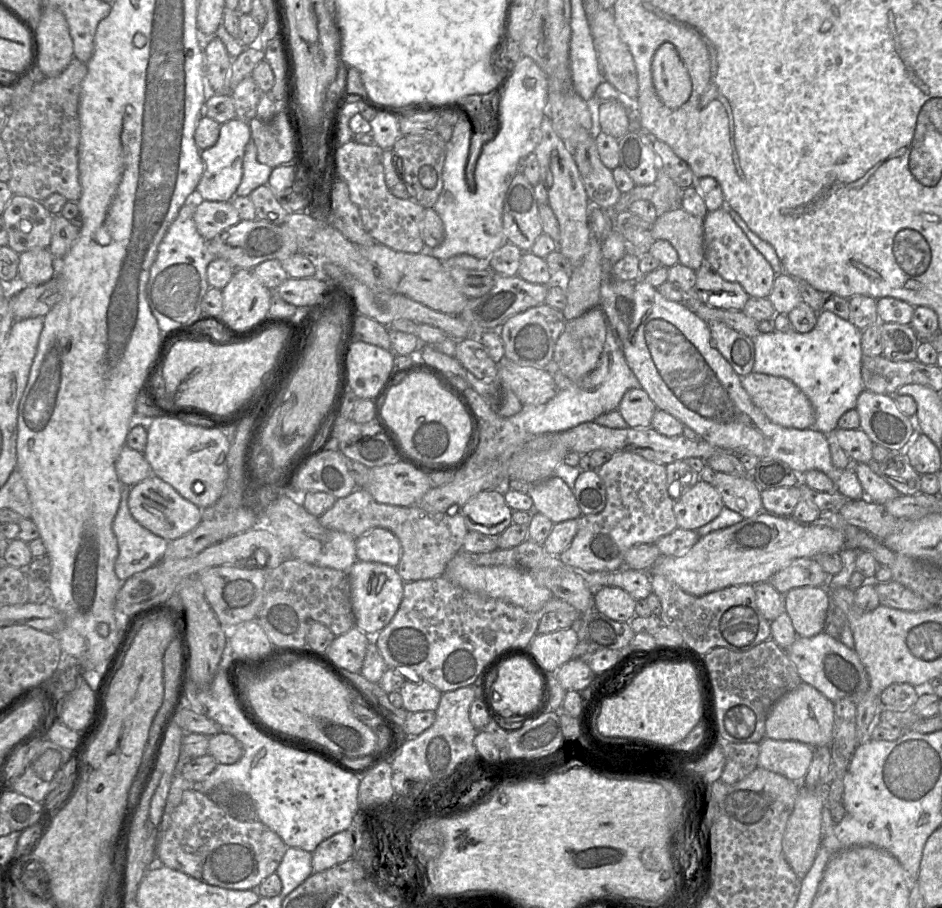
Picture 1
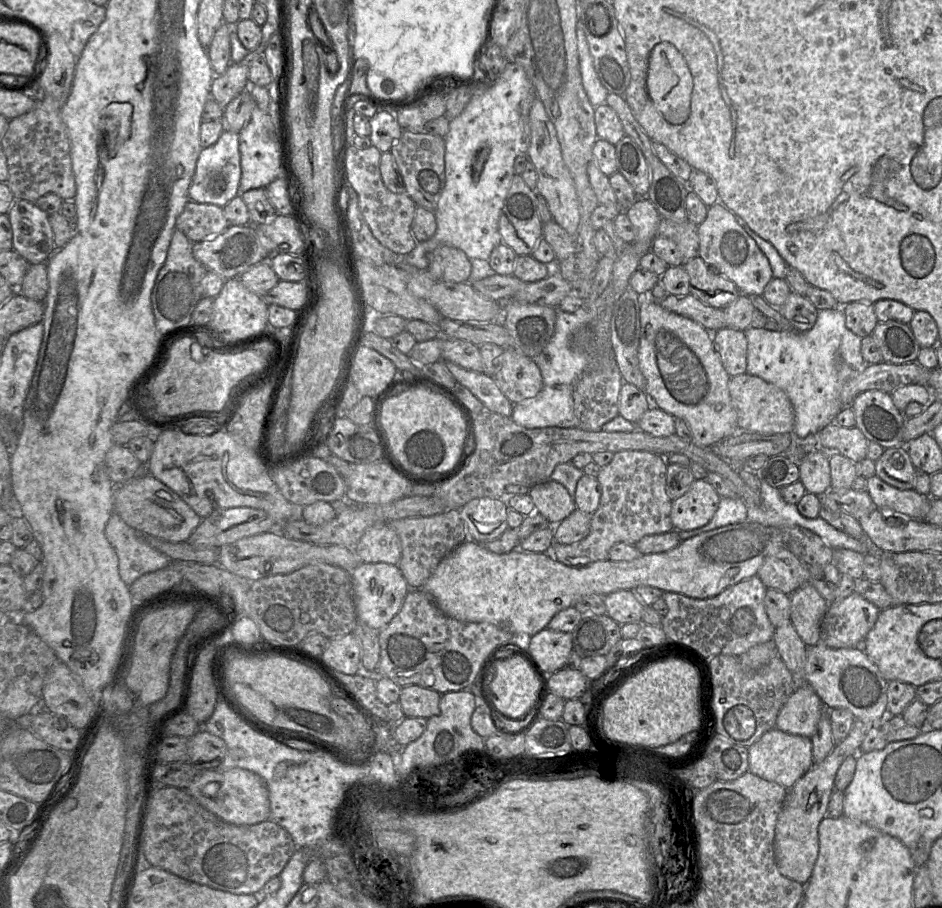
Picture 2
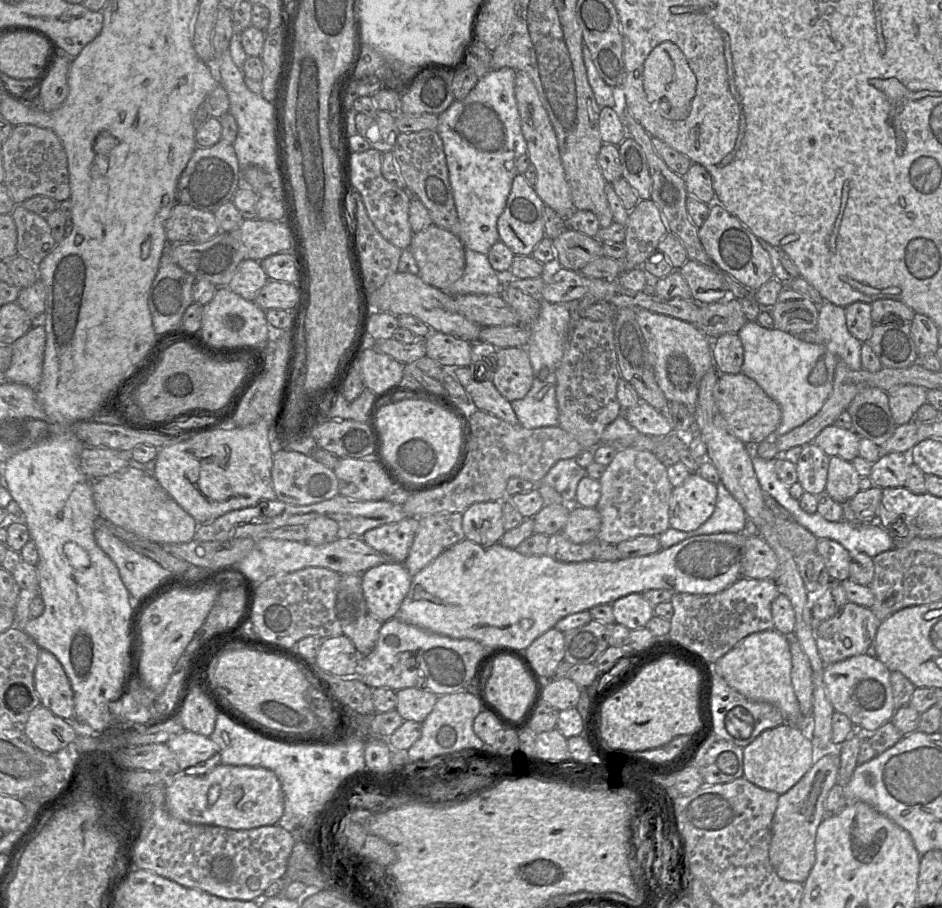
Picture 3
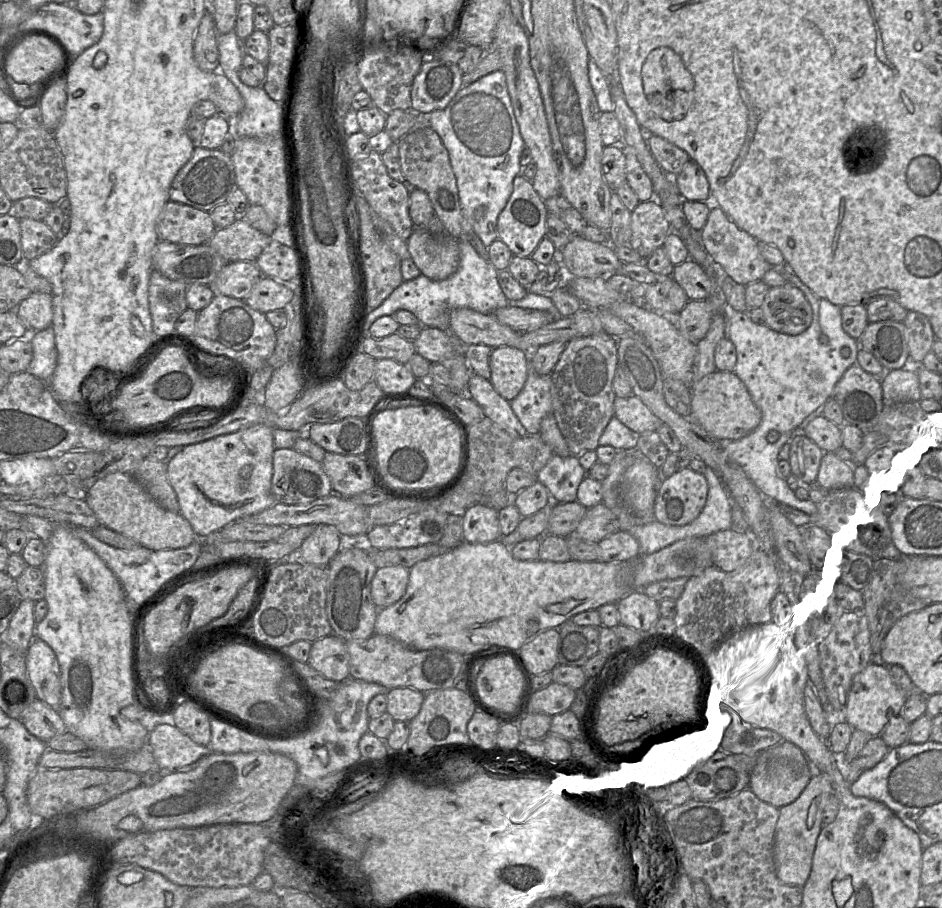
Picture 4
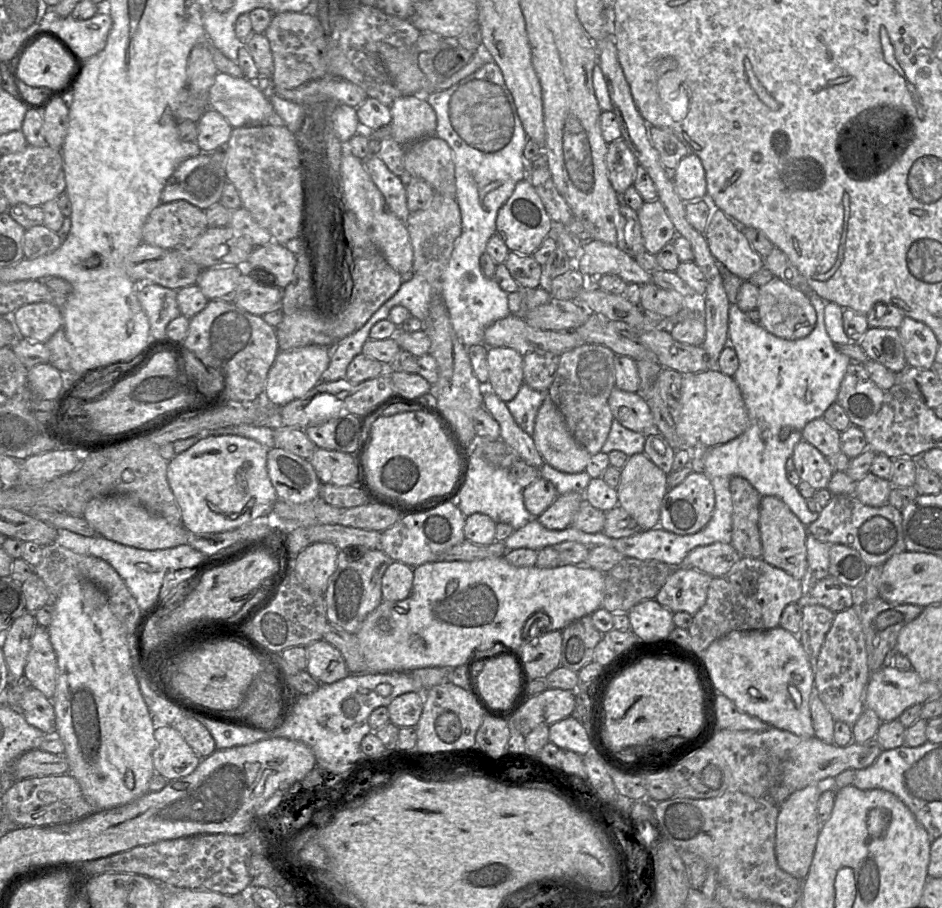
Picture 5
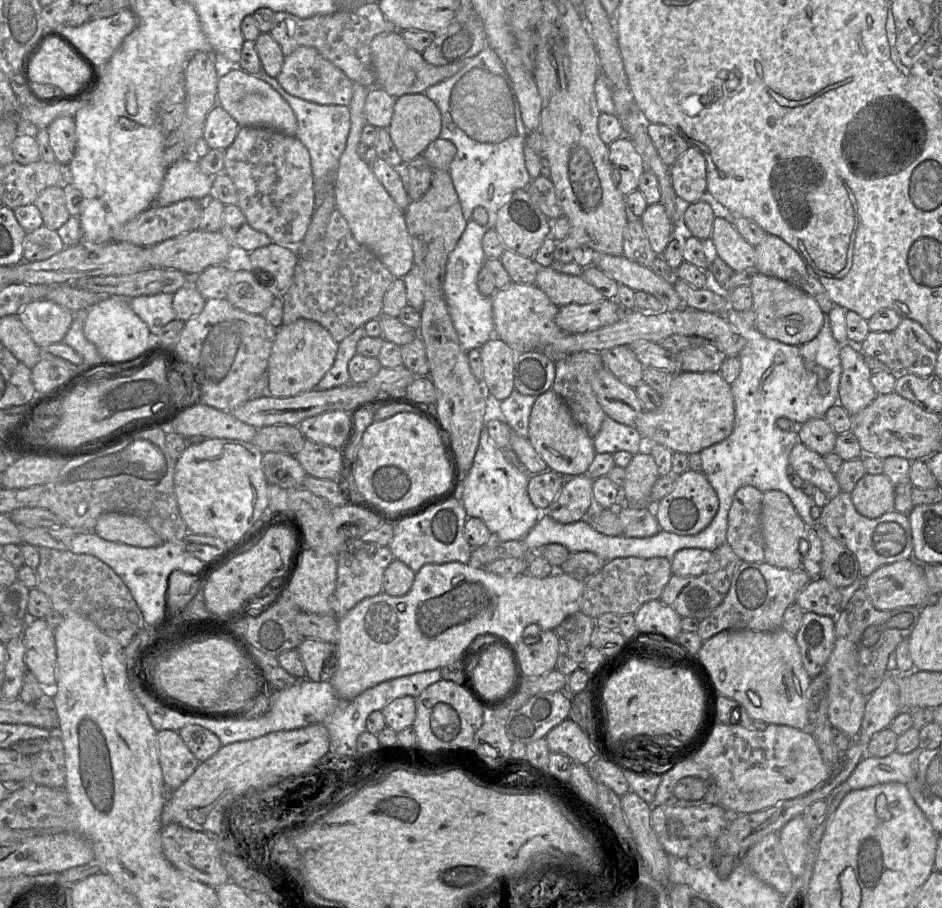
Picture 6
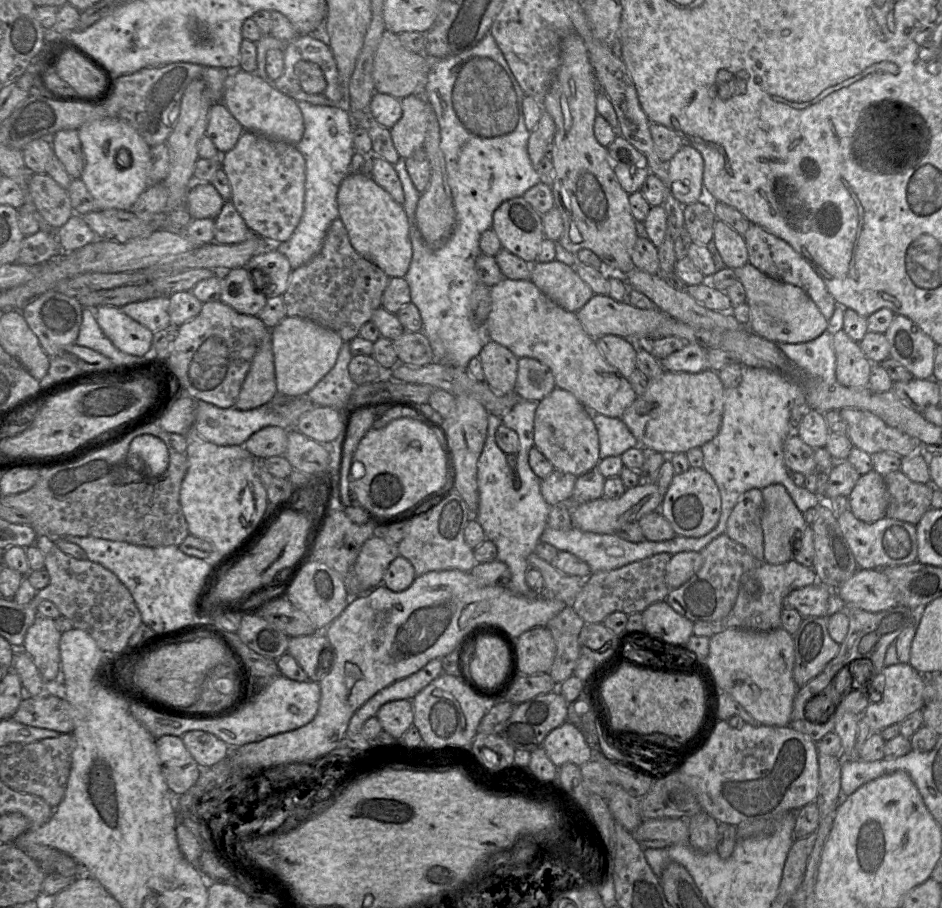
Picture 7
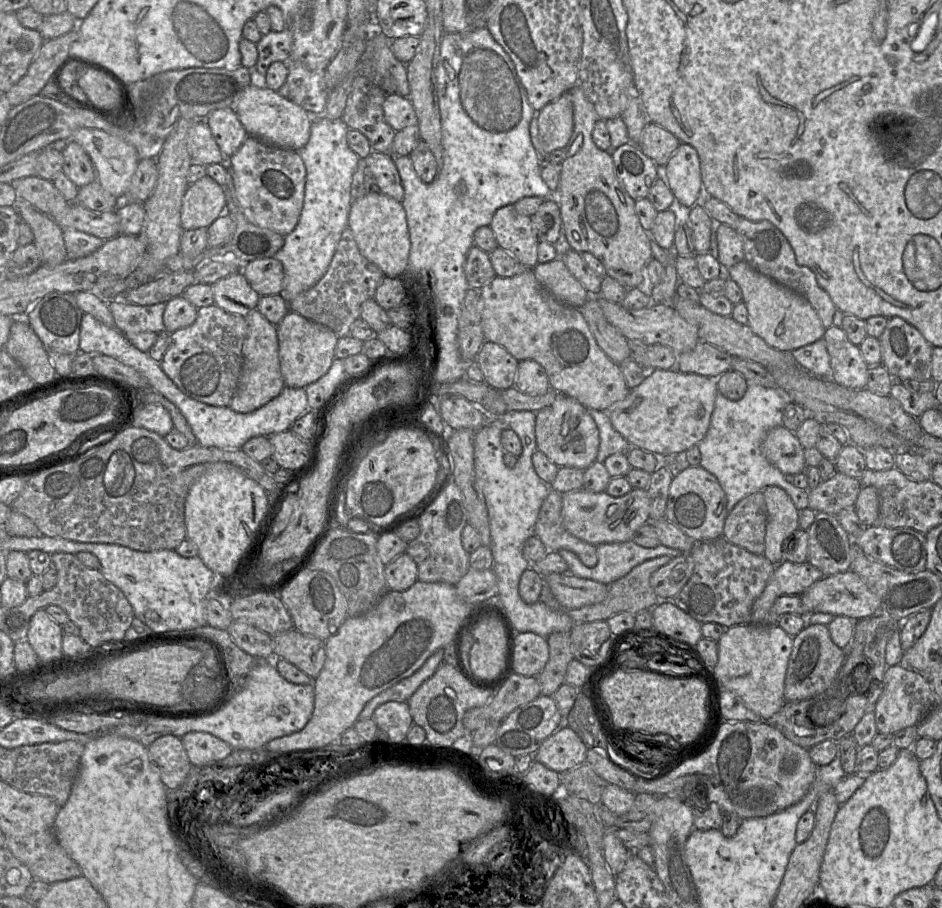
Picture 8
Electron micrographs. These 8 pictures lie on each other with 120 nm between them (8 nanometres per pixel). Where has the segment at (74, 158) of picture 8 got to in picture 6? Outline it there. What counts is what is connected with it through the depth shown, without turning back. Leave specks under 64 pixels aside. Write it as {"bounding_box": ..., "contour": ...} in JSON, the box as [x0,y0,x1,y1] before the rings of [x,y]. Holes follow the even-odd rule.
{"bounding_box":[47,116,76,166],"contour":[[[72,116],[59,117],[48,126],[47,131],[56,161],[67,166],[73,157],[76,145],[74,118]]]}

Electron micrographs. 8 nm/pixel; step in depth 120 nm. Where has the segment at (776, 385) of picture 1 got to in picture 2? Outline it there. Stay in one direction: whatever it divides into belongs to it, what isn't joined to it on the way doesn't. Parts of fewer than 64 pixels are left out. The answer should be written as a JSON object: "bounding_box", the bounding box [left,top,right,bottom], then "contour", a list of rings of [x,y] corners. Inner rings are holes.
{"bounding_box":[729,373,794,435],"contour":[[[745,373],[730,378],[729,392],[742,430],[763,435],[793,432],[794,408],[787,394],[779,387],[758,376]]]}

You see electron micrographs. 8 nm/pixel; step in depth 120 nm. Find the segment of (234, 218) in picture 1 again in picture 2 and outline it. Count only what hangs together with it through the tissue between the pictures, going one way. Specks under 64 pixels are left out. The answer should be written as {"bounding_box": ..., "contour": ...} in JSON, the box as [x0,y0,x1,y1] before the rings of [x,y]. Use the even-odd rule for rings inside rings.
{"bounding_box":[176,200,230,242],"contour":[[[189,200],[176,219],[176,229],[194,242],[217,236],[230,226],[223,208],[215,204]]]}

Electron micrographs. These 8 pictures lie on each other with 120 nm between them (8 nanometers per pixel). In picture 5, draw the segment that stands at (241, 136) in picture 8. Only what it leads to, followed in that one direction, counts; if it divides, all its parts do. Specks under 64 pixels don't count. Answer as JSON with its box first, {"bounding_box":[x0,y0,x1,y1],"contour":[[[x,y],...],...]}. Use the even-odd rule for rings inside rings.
{"bounding_box":[196,108,233,152],"contour":[[[208,108],[198,121],[196,143],[202,152],[212,152],[221,144],[226,144],[233,127],[218,111]]]}

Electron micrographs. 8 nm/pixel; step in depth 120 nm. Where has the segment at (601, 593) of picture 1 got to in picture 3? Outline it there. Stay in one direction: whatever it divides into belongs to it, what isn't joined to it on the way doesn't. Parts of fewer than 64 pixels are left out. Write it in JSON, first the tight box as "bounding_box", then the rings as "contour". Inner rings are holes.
{"bounding_box":[612,593,655,630],"contour":[[[632,593],[617,599],[612,604],[615,623],[636,630],[647,626],[655,615],[654,606],[640,593]]]}

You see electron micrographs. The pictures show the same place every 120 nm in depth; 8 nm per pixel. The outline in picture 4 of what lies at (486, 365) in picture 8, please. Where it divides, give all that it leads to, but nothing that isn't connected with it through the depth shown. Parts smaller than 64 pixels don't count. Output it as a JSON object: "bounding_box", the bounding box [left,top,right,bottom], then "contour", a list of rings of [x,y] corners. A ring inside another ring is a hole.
{"bounding_box":[490,346,529,400],"contour":[[[500,346],[491,351],[490,382],[504,399],[513,400],[524,387],[528,376],[529,354],[511,346]]]}

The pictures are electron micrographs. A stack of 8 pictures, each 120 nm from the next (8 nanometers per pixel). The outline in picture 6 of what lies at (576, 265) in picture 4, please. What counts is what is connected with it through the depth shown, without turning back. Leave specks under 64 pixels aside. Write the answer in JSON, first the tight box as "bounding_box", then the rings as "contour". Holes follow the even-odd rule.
{"bounding_box":[594,255,689,311],"contour":[[[599,255],[594,265],[618,284],[632,290],[652,294],[663,302],[667,311],[682,311],[689,307],[674,289],[674,284],[668,283],[656,275],[650,268],[629,260],[624,255]]]}

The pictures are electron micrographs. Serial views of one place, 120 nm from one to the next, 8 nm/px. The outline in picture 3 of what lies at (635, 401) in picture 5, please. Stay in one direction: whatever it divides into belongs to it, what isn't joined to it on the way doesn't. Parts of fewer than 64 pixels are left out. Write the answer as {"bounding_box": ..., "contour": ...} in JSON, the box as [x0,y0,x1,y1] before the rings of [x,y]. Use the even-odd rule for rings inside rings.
{"bounding_box":[622,401,674,436],"contour":[[[640,401],[630,409],[622,410],[622,414],[641,434],[664,436],[674,431],[674,420],[670,422],[645,401]]]}

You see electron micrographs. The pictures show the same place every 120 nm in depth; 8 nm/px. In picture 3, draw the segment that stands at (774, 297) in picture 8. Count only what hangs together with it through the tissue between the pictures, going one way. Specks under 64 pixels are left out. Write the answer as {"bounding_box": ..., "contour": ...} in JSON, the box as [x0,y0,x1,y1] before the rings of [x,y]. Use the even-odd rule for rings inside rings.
{"bounding_box":[763,288,818,333],"contour":[[[784,288],[778,295],[777,301],[773,306],[770,308],[763,308],[763,309],[768,309],[773,320],[774,320],[774,328],[779,329],[784,332],[788,333],[798,333],[802,332],[805,330],[810,330],[816,327],[817,322],[818,322],[818,306],[814,304],[808,297],[805,295],[796,292],[792,289],[789,288]]]}

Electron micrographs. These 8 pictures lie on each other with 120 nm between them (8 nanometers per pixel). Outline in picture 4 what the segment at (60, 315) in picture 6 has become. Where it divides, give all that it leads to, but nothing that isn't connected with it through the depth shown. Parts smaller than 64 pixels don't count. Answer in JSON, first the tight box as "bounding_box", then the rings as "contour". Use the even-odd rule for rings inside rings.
{"bounding_box":[15,292,52,332],"contour":[[[32,292],[26,299],[20,302],[15,312],[31,332],[44,330],[52,324],[52,295]]]}

